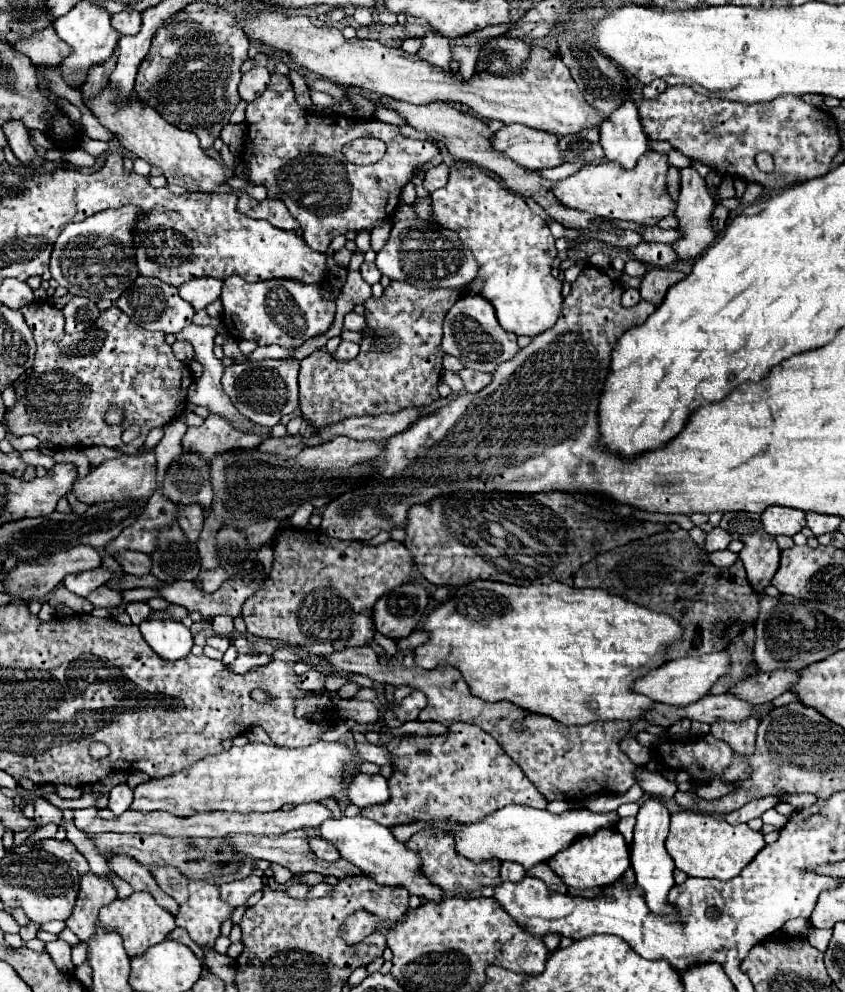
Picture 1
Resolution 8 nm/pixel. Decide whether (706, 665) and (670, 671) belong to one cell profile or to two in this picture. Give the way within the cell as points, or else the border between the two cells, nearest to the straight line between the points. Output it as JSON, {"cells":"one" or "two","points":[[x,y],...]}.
{"cells":"one","points":[[688,667]]}

